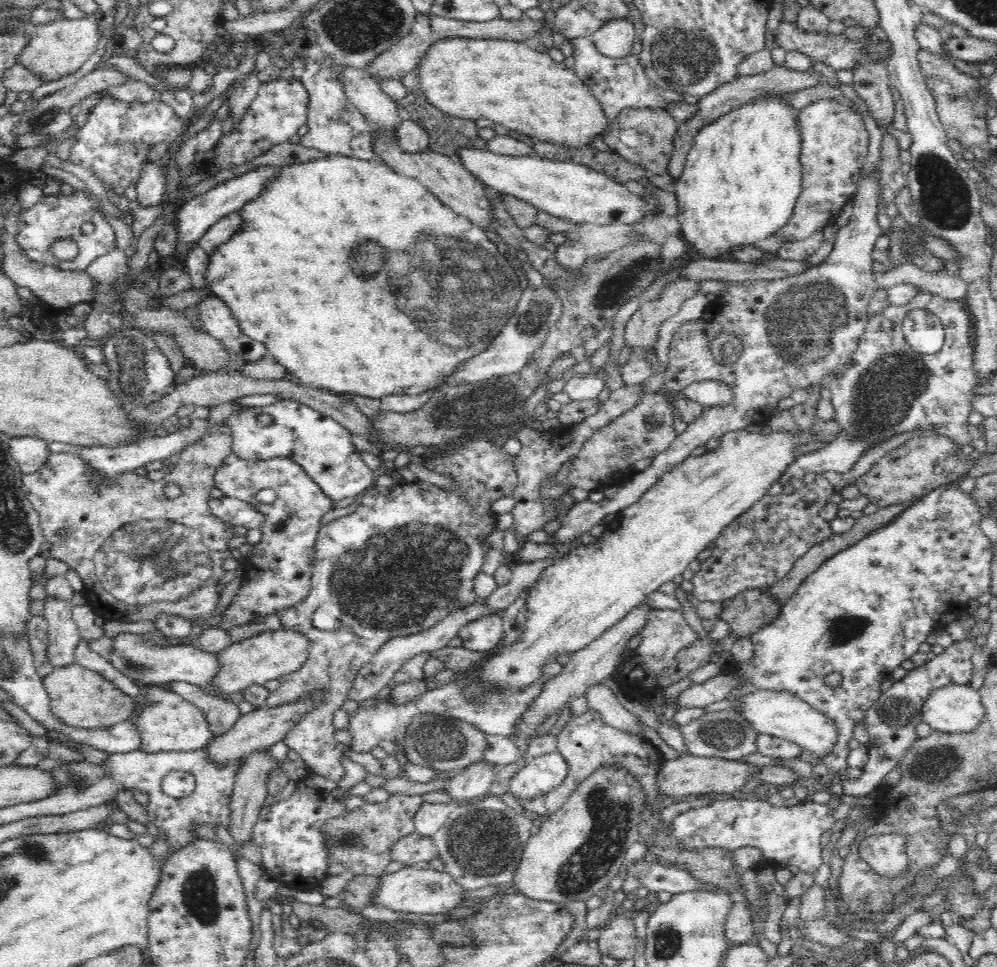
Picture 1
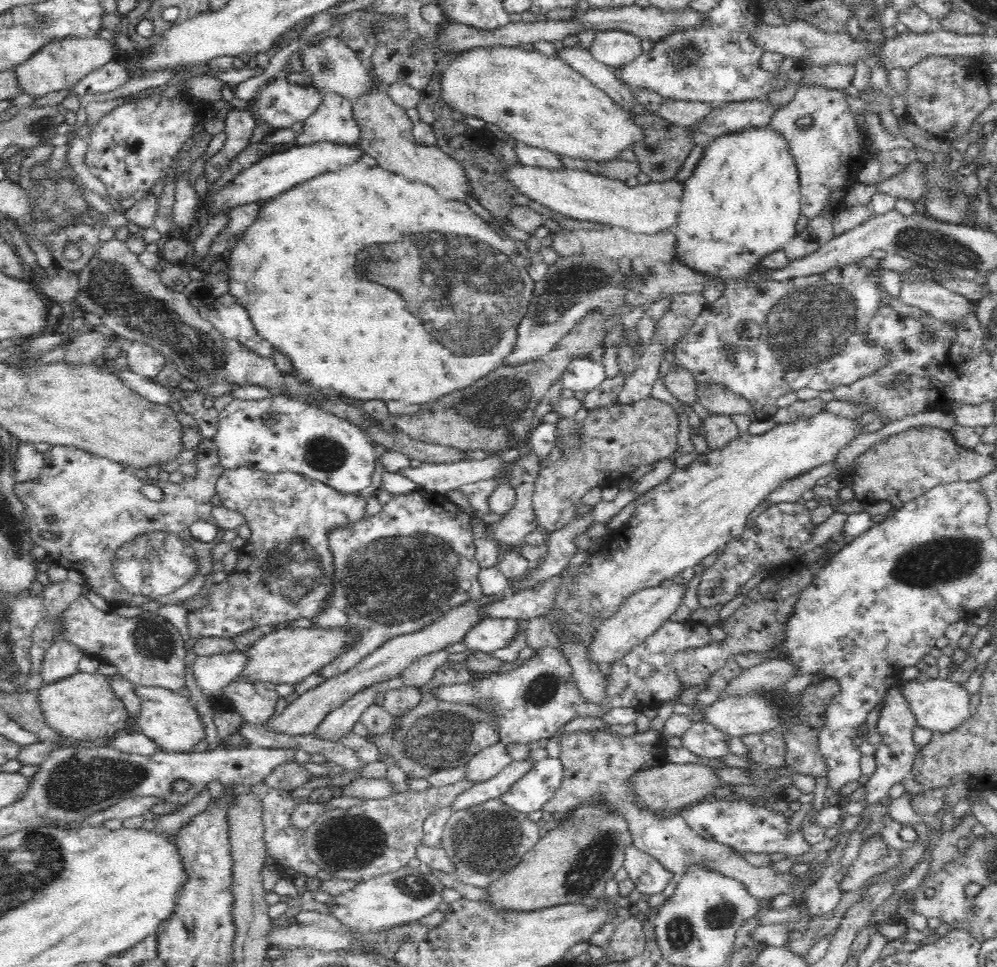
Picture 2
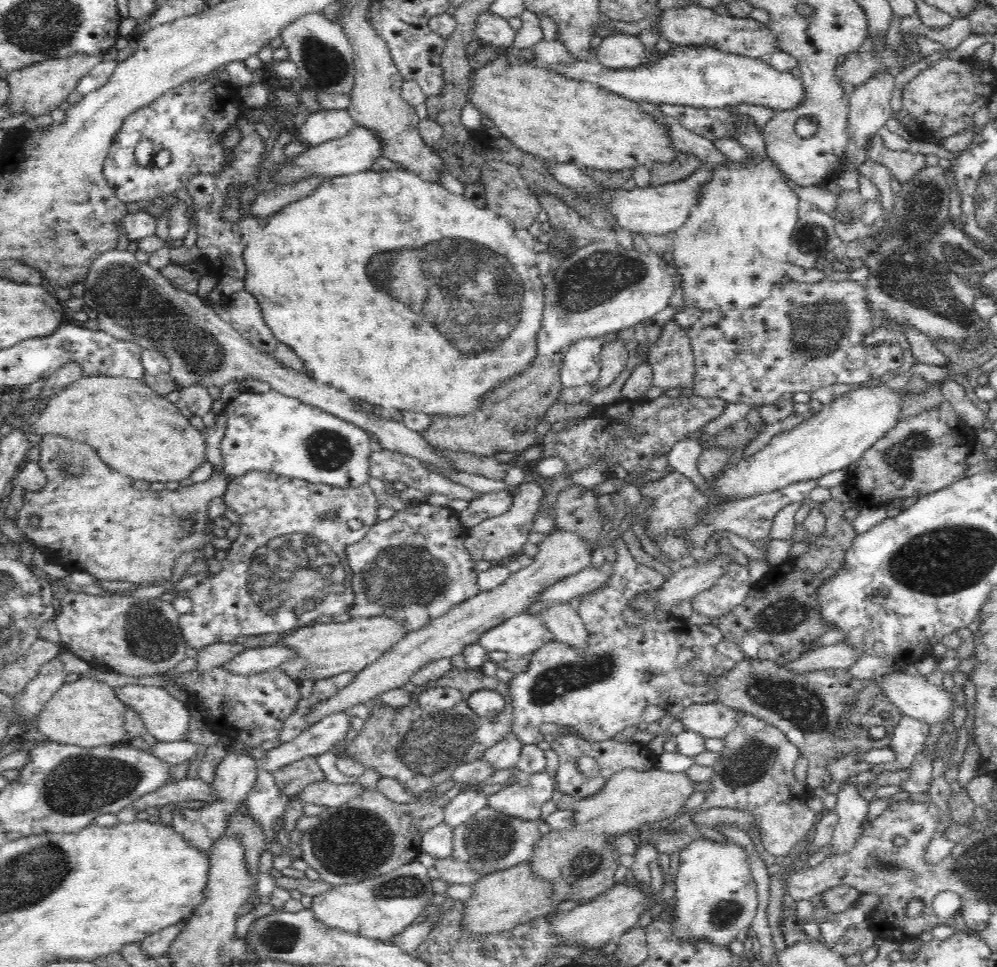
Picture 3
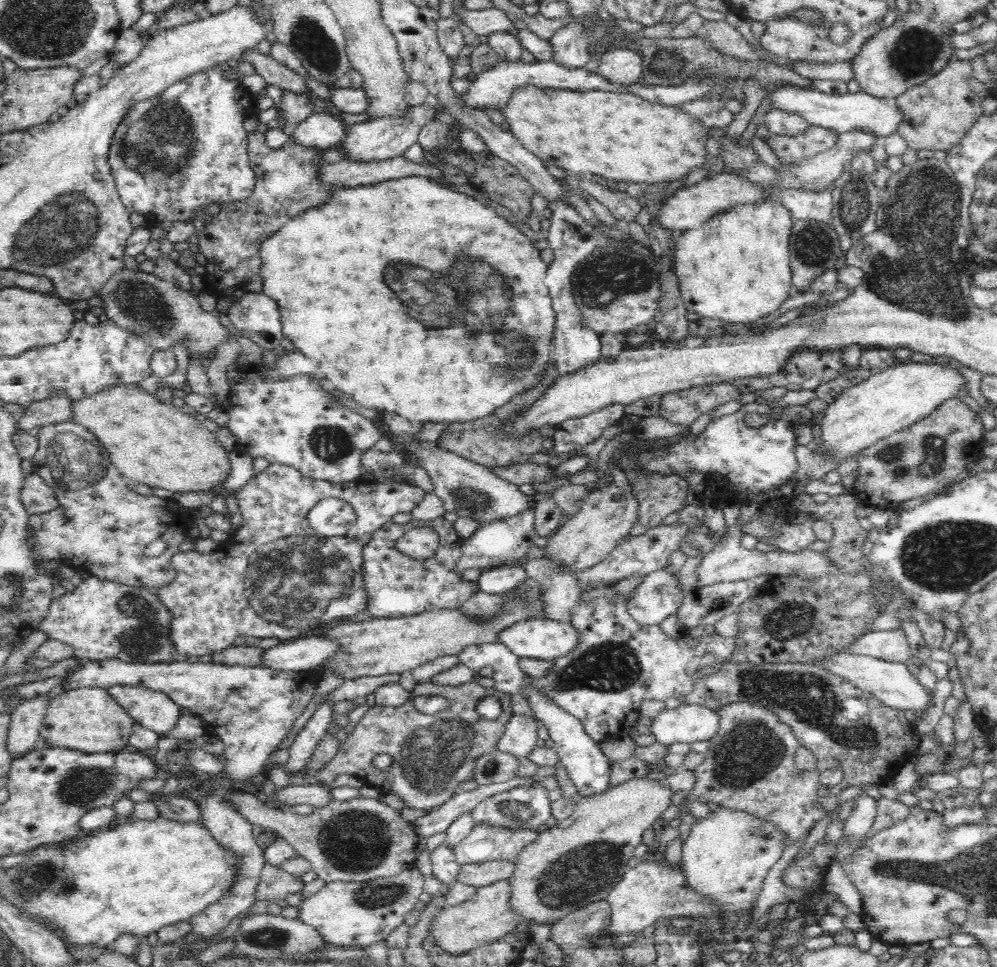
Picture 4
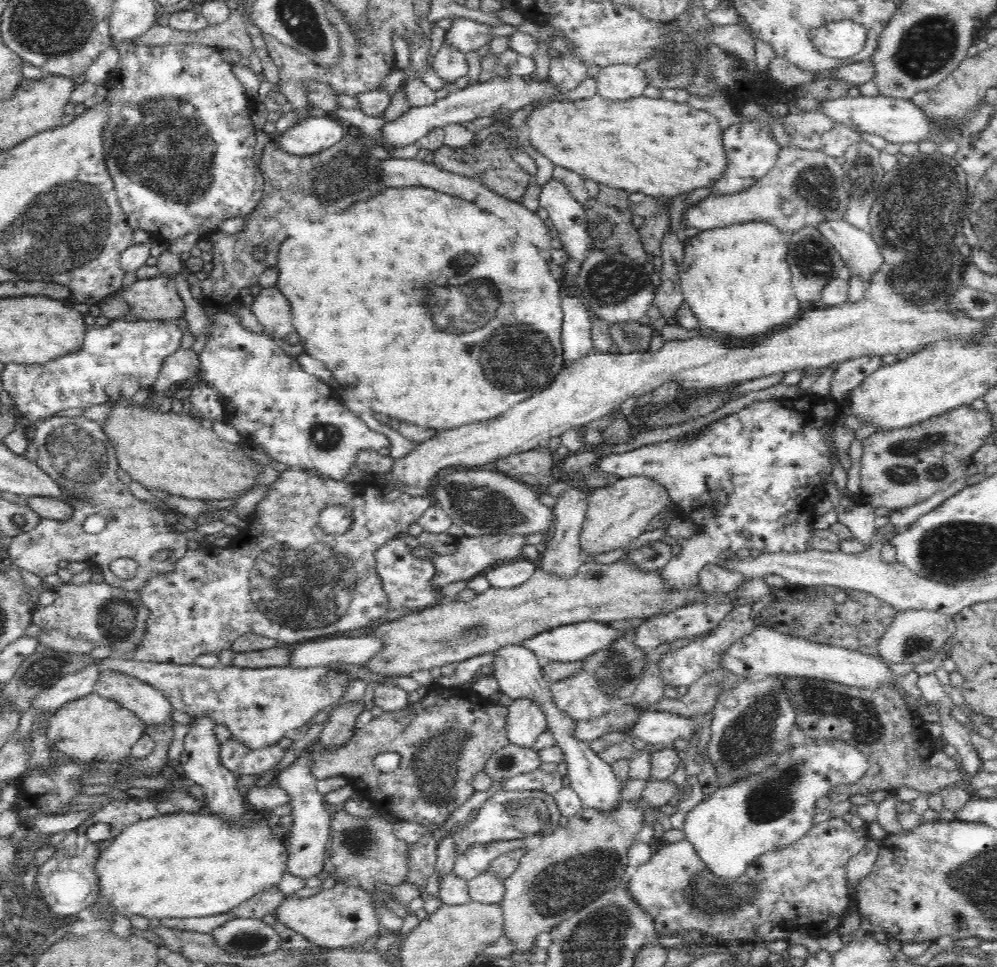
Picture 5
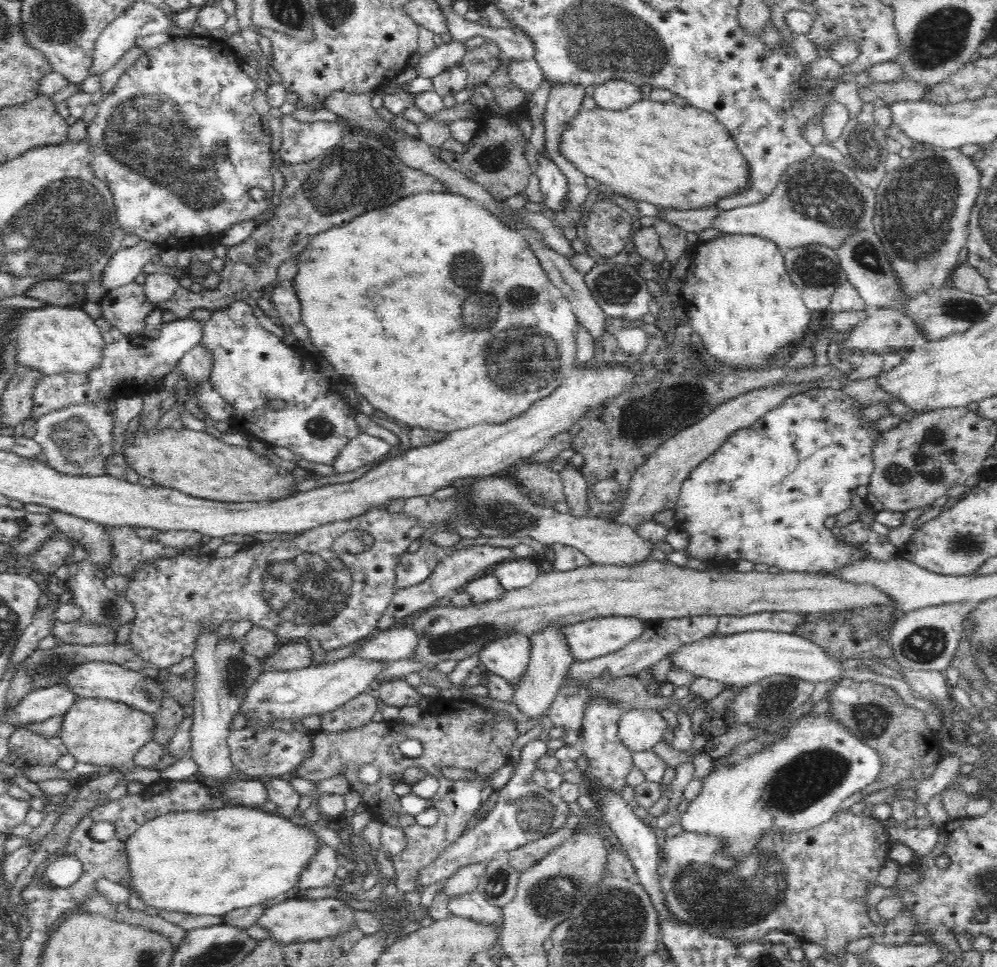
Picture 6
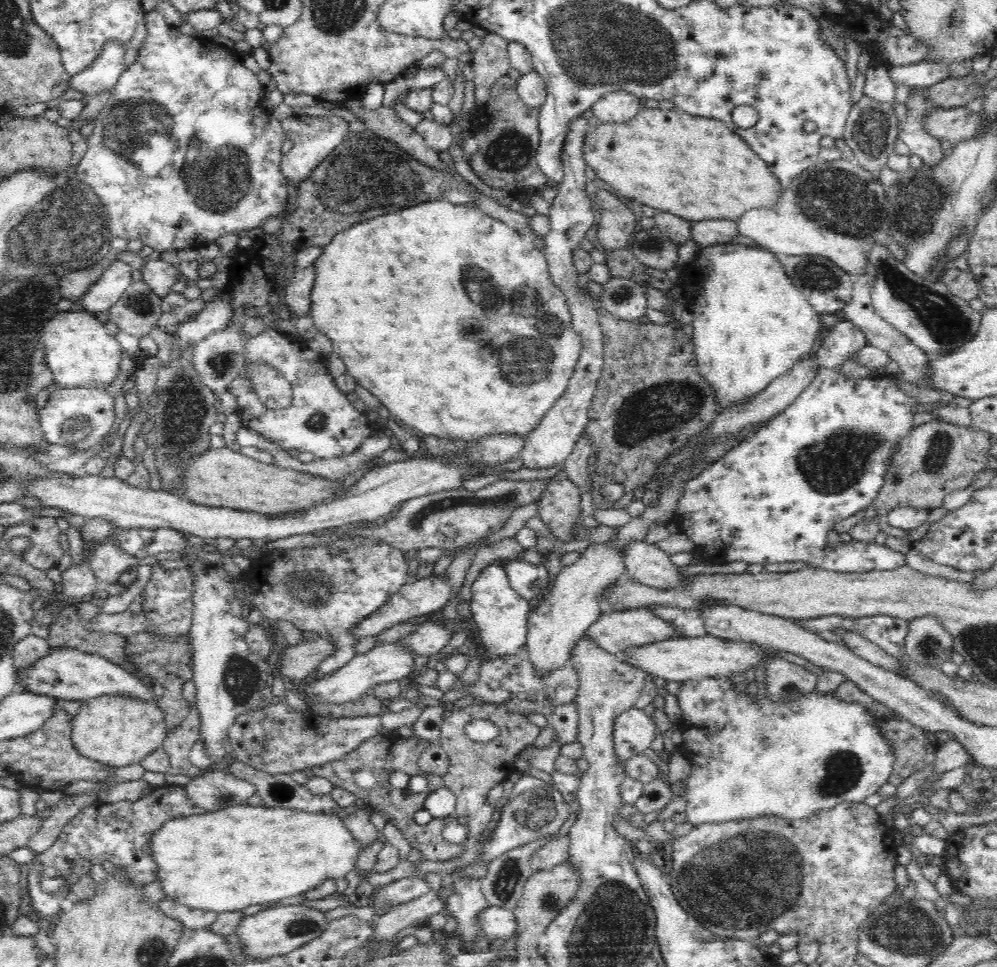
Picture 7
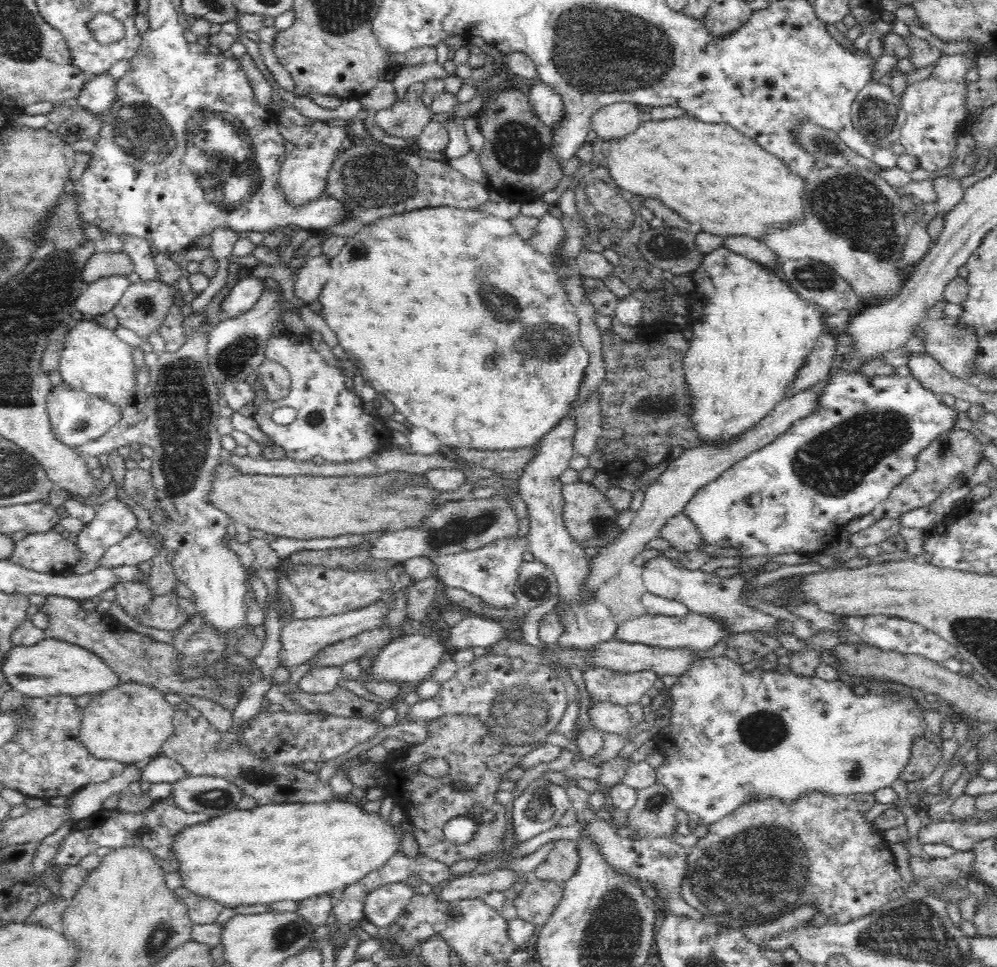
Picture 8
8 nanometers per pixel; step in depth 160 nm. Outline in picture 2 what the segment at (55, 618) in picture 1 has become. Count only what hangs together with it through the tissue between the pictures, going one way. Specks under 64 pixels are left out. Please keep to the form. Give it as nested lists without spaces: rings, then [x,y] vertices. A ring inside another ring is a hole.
[[[60,618],[54,620],[53,630],[59,635],[54,638],[41,666],[42,687],[56,684],[76,674],[79,671],[79,660],[84,655],[76,645],[70,644],[62,635],[63,627]]]

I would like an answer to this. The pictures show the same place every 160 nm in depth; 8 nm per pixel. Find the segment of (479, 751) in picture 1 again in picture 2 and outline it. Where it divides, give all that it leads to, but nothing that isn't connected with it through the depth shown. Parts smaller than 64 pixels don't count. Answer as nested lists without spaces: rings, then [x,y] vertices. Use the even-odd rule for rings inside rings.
[[[450,661],[440,666],[434,678],[419,688],[420,702],[407,713],[396,717],[390,732],[380,734],[368,733],[367,742],[380,752],[379,762],[390,759],[400,770],[412,778],[420,780],[436,771],[444,771],[470,763],[478,751],[501,743],[499,716],[492,708],[483,704],[447,703],[431,696],[431,690],[448,685],[470,684],[474,680],[490,678],[490,673],[477,673],[468,669],[466,663]]]

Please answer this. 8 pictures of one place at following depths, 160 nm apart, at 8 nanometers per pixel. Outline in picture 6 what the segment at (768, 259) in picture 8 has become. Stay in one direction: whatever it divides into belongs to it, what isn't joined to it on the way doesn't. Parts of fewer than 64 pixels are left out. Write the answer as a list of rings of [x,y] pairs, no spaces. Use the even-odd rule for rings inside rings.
[[[716,205],[691,211],[672,211],[660,209],[657,218],[666,217],[668,221],[680,226],[686,232],[700,234],[714,229],[714,220],[720,216],[720,209]]]

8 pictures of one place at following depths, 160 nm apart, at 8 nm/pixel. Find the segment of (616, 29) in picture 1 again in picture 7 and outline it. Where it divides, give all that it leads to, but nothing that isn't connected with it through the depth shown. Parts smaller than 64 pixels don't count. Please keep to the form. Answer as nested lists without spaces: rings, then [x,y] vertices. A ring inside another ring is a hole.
[[[608,92],[607,95],[602,96],[602,98],[592,106],[592,111],[590,114],[594,114],[601,124],[626,124],[630,120],[636,118],[640,111],[640,99],[635,96],[628,94],[627,92]]]

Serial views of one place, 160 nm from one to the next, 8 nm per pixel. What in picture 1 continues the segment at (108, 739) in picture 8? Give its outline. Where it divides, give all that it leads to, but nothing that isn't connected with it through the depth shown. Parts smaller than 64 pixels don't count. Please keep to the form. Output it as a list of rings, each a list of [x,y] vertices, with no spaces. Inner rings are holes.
[[[77,662],[68,668],[53,668],[43,678],[43,685],[49,696],[50,712],[64,726],[72,729],[88,731],[111,728],[114,724],[128,720],[135,704],[103,676],[82,668]]]

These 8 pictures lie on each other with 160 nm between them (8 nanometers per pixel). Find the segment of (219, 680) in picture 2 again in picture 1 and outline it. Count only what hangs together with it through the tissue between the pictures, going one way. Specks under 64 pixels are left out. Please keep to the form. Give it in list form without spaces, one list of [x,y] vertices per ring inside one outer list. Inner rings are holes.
[[[120,632],[114,638],[104,636],[103,639],[88,642],[88,648],[96,654],[110,661],[116,669],[130,677],[134,682],[142,684],[143,687],[161,685],[170,681],[184,681],[200,687],[207,693],[227,699],[238,705],[242,698],[242,692],[226,695],[220,693],[220,689],[214,685],[218,672],[222,670],[222,661],[214,653],[198,650],[193,645],[167,644],[167,646],[150,647],[137,639],[139,634]]]

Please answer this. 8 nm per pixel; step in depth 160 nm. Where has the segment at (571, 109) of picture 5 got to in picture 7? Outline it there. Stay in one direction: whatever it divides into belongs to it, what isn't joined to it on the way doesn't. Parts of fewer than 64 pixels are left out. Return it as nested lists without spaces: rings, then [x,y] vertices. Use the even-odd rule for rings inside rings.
[[[659,107],[652,109],[646,108],[645,110],[639,111],[638,116],[626,124],[598,124],[596,128],[590,128],[586,146],[584,146],[584,160],[590,168],[595,170],[600,179],[606,181],[621,196],[640,199],[646,206],[651,206],[652,208],[685,218],[691,223],[699,223],[702,220],[733,220],[734,222],[740,222],[740,218],[751,210],[760,210],[760,208],[769,208],[772,210],[772,208],[776,208],[786,189],[782,187],[780,178],[778,178],[775,172],[772,172],[771,167],[766,164],[766,161],[760,155],[757,155],[752,150],[752,147],[739,134],[736,134],[728,127],[724,121],[692,116],[677,108],[670,110],[662,110]]]

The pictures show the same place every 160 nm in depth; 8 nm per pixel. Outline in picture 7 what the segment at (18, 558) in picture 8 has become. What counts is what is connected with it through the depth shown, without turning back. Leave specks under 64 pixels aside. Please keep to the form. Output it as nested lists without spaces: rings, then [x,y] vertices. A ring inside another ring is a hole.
[[[40,517],[24,522],[20,526],[8,526],[1,537],[6,542],[14,538],[26,538],[30,548],[20,552],[24,562],[30,563],[34,568],[50,570],[56,567],[64,556],[64,548],[58,542],[60,530],[54,517]]]

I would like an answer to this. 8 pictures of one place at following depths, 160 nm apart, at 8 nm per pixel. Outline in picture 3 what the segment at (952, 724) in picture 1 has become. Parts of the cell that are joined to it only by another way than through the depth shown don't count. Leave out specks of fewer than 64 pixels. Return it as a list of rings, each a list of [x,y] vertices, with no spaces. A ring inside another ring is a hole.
[[[895,669],[882,676],[873,677],[872,681],[880,689],[881,695],[896,706],[900,715],[912,716],[912,718],[926,721],[932,726],[944,722],[952,714],[953,701],[950,692],[945,688],[928,683],[926,677],[922,675],[913,676],[905,674],[902,669]]]

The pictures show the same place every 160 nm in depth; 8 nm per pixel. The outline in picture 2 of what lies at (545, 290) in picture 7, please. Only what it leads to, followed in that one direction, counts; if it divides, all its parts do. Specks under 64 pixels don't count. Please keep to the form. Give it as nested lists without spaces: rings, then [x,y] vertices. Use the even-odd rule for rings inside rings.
[[[360,162],[346,170],[330,172],[310,179],[307,183],[298,184],[266,201],[266,206],[260,210],[260,216],[256,218],[256,222],[244,230],[242,238],[236,242],[236,247],[230,250],[228,262],[222,267],[230,271],[230,294],[236,296],[238,303],[248,310],[258,334],[272,343],[278,351],[288,354],[292,358],[294,368],[298,369],[300,374],[314,385],[338,396],[343,394],[362,401],[382,400],[388,403],[394,400],[408,405],[424,406],[439,402],[449,395],[454,395],[454,392],[466,391],[477,384],[478,380],[488,376],[490,372],[503,367],[508,356],[516,352],[516,346],[519,344],[520,324],[529,312],[536,289],[536,280],[529,276],[529,266],[533,260],[530,260],[530,256],[526,254],[523,242],[502,238],[492,228],[492,224],[488,224],[482,216],[478,216],[468,207],[466,200],[441,197],[435,188],[427,184],[408,180],[407,177],[384,170],[380,166],[367,168],[364,163]],[[416,232],[428,232],[428,234],[416,234]],[[406,234],[416,234],[416,236],[412,236],[410,240]],[[388,242],[396,242],[396,244],[388,244]],[[370,244],[378,244],[378,246],[370,246]],[[356,254],[358,254],[358,260],[356,260]],[[354,262],[356,262],[356,270],[362,272],[364,278],[360,278],[358,272],[354,270]],[[388,288],[396,290],[408,304],[396,292]],[[406,330],[408,330],[408,336],[414,332],[414,342],[406,342]]]

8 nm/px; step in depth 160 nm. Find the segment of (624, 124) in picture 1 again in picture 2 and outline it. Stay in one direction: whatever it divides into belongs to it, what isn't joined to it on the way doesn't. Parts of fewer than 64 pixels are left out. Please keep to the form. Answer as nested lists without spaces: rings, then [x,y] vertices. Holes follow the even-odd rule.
[[[630,113],[632,119],[640,126],[644,127],[644,135],[646,140],[643,143],[636,144],[632,148],[637,162],[640,164],[642,172],[647,174],[652,182],[666,182],[672,180],[678,170],[682,168],[682,164],[686,162],[686,158],[690,156],[690,152],[694,150],[695,141],[692,138],[694,131],[686,130],[679,125],[667,122],[664,118],[657,116],[637,116]]]

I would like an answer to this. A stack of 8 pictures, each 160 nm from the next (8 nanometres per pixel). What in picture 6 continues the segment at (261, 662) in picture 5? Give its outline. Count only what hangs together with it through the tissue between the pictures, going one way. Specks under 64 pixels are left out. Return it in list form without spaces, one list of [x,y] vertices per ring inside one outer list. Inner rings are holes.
[[[296,641],[281,646],[271,656],[262,659],[266,671],[276,672],[308,668],[312,666],[312,660],[314,651],[310,645],[299,644]]]

